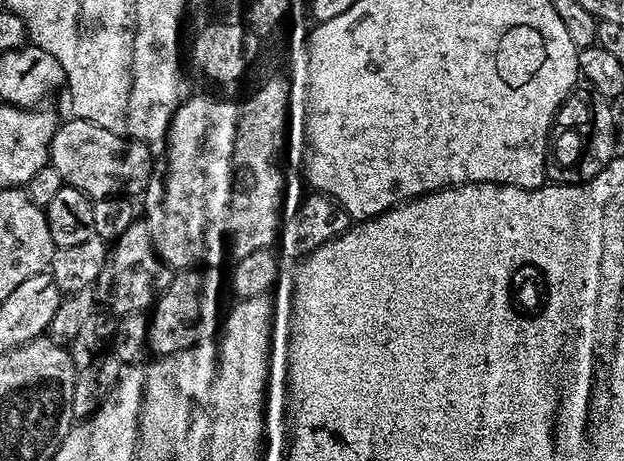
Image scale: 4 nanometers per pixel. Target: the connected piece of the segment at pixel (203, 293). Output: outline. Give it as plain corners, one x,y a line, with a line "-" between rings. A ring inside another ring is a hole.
201,266
176,273
169,287
158,297
147,329
148,351
155,356
171,356
195,344
210,341
221,326
221,296
227,292
227,280
219,268

